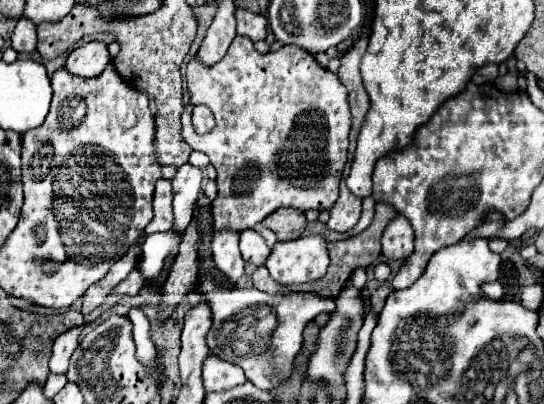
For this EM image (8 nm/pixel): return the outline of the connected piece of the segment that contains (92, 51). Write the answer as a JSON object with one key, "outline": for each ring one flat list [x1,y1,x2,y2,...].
{"outline":[[90,41,68,55,64,69,76,77,92,79,98,77,108,63,110,63,110,55,106,45,100,41]]}

